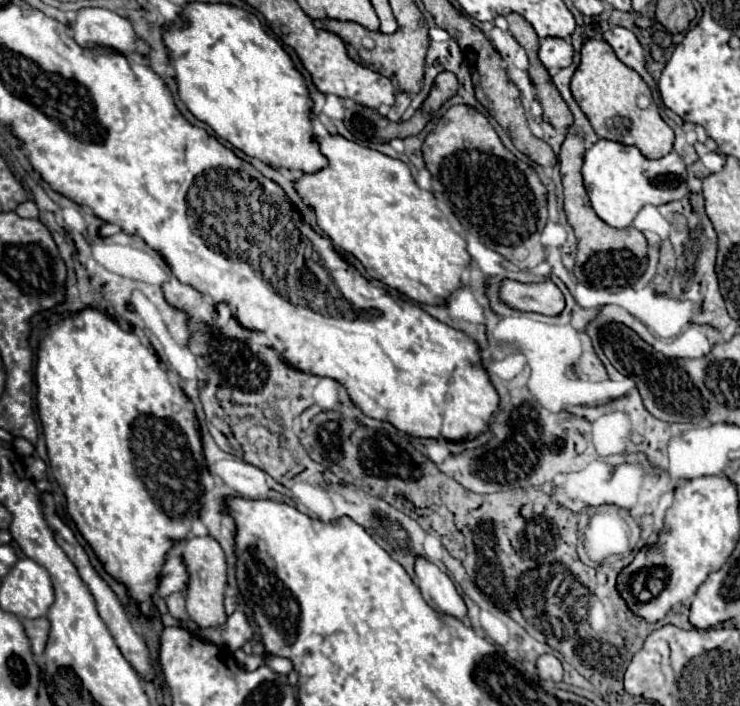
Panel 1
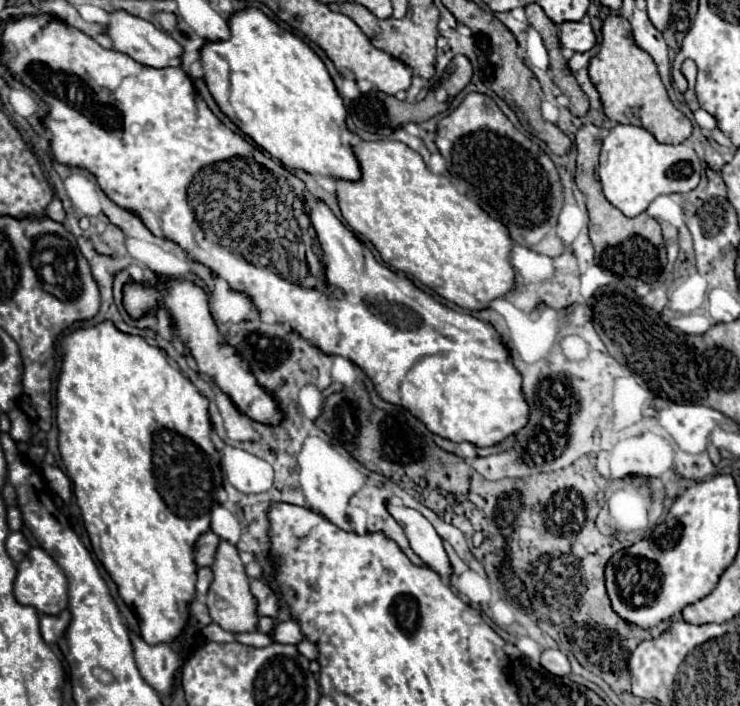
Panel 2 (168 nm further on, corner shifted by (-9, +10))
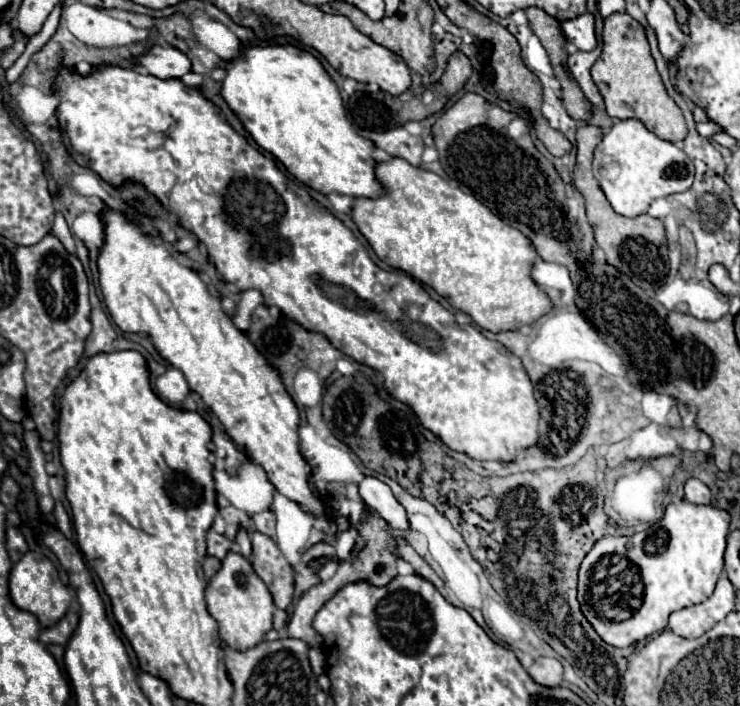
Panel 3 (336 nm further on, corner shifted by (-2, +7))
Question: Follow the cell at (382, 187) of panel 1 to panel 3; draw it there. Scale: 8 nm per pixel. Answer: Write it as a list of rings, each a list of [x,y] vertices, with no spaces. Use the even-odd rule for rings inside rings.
[[[391,157],[389,161],[375,163],[375,177],[383,187],[383,195],[377,199],[353,199],[351,219],[369,245],[373,241],[373,251],[383,263],[429,285],[445,297],[453,309],[465,311],[481,329],[489,329],[493,333],[517,329],[521,323],[529,325],[551,311],[551,301],[529,275],[537,253],[521,231],[503,223],[473,195],[451,187],[445,179],[431,171],[413,167],[403,157]]]

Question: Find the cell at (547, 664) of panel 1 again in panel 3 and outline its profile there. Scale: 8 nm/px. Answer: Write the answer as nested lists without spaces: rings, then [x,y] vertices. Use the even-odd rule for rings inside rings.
[[[539,657],[539,659],[535,659],[533,665],[527,671],[529,671],[529,675],[537,683],[541,683],[545,687],[557,687],[563,681],[563,667],[553,657]]]

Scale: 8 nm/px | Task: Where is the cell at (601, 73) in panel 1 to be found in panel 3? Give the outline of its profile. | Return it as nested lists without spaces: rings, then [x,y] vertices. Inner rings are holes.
[[[615,13],[605,19],[603,51],[591,67],[591,77],[603,95],[607,115],[617,119],[639,119],[651,133],[663,141],[679,143],[687,137],[687,125],[681,109],[667,95],[665,85],[649,53],[645,29],[627,13]]]

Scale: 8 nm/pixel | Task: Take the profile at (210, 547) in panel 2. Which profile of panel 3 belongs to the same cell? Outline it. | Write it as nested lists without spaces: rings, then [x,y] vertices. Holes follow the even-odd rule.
[[[215,531],[207,533],[207,555],[209,557],[223,559],[223,555],[227,555],[229,549],[231,549],[231,541],[225,535],[219,535]]]

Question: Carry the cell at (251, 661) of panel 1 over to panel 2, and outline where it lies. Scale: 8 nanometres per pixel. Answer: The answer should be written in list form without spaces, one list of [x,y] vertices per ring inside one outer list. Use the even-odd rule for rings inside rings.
[[[288,620],[286,624],[276,626],[272,638],[274,638],[276,642],[280,642],[280,644],[298,644],[298,642],[304,640],[298,620]]]

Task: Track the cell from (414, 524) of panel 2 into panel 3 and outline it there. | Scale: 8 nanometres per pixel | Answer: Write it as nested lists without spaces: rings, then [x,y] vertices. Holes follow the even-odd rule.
[[[365,477],[359,485],[359,493],[363,501],[367,503],[367,507],[373,509],[391,529],[395,531],[409,529],[409,517],[407,517],[405,507],[393,497],[391,489],[385,483],[373,477]]]

